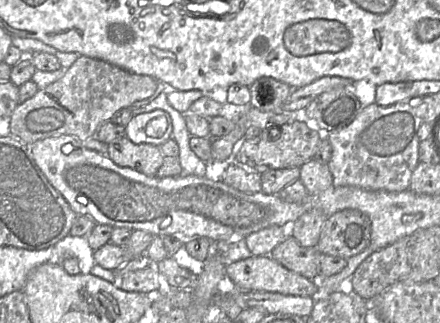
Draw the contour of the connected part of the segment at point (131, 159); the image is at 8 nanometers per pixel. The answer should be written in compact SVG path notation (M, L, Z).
M126 136L111 141L107 146L107 156L116 165L147 176L155 176L165 160L160 146L135 144Z

